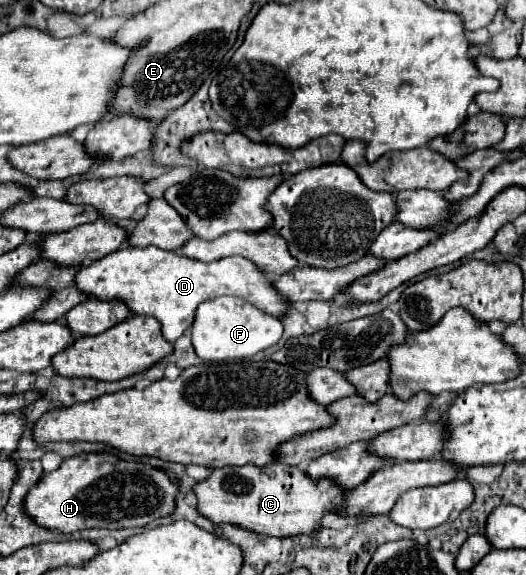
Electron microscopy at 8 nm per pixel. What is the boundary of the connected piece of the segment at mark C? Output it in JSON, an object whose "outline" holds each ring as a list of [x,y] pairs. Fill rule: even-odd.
{"outline":[[[273,461],[265,467],[243,465],[215,469],[205,481],[195,485],[195,495],[199,513],[213,523],[235,523],[263,535],[291,537],[319,531],[321,519],[335,513],[333,507],[341,503],[345,491],[341,491],[337,483],[329,483],[329,479],[313,483],[313,479],[309,479],[299,467]]]}

